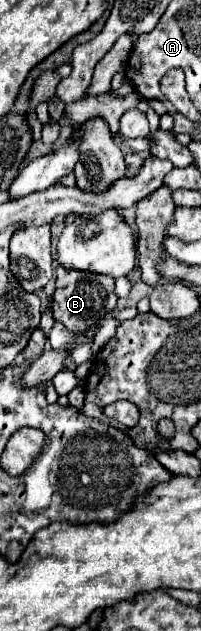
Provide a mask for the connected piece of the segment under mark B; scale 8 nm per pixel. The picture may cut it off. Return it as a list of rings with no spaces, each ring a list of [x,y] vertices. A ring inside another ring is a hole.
[[[62,266],[56,268],[56,292],[52,314],[54,320],[64,324],[70,332],[84,332],[104,316],[108,316],[116,308],[116,294],[114,294],[114,280],[110,276],[90,274],[90,272],[76,272],[66,270]]]

